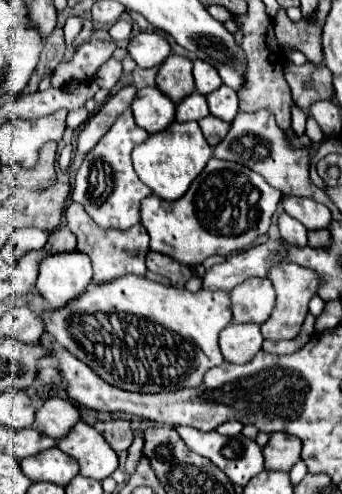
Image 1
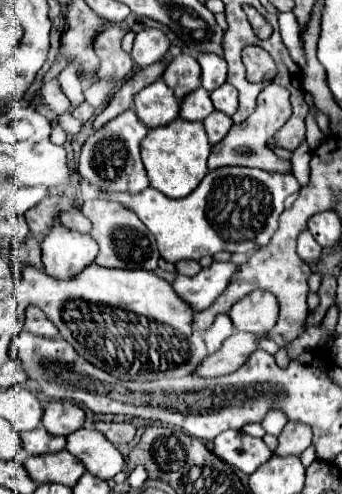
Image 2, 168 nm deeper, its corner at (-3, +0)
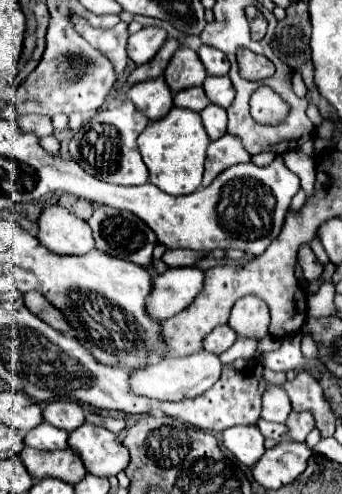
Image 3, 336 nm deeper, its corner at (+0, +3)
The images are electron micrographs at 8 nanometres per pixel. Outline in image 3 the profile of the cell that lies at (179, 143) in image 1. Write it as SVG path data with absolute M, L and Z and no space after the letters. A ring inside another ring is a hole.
M173 107L163 119L151 121L139 135L139 149L149 169L149 181L169 195L187 195L201 185L203 161L209 137L201 123L199 113Z

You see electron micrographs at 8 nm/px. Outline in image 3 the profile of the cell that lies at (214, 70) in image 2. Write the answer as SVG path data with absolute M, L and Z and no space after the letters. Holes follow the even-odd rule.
M201 45L197 53L207 69L207 75L227 75L229 73L229 61L223 51L209 47L209 45Z

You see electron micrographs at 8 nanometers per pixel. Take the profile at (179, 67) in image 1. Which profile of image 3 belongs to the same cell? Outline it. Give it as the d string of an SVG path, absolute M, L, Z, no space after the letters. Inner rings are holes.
M181 47L179 51L175 51L165 69L165 81L173 93L195 85L203 85L205 75L207 73L199 55L189 47Z

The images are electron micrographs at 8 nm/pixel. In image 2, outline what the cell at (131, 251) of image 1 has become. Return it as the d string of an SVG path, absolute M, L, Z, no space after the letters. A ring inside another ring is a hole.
M100 198L86 200L80 210L92 222L90 236L100 246L100 252L98 252L98 258L96 258L98 266L124 268L124 270L136 270L136 268L156 270L158 268L156 264L158 264L160 254L158 254L158 248L156 248L156 240L132 210L126 210L118 202L100 200Z

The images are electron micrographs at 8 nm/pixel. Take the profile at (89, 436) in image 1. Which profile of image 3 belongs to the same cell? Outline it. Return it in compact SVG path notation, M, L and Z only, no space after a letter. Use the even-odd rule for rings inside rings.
M83 423L69 433L69 449L83 459L91 475L111 477L129 465L127 447L105 427Z

